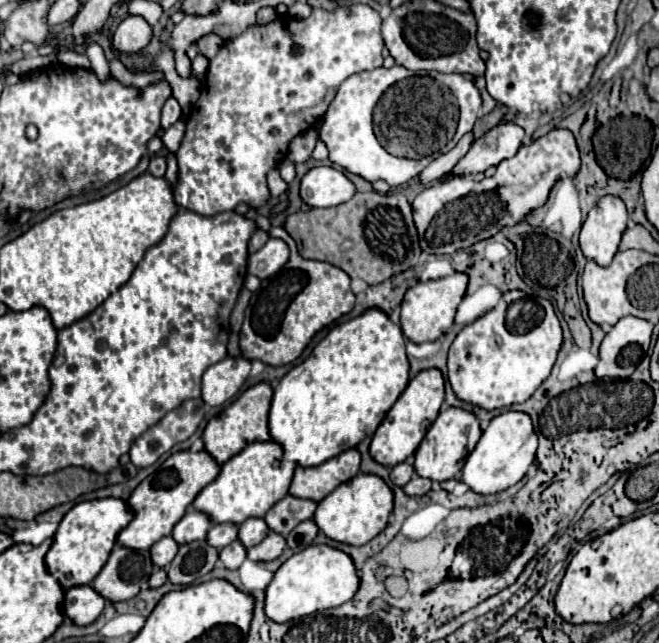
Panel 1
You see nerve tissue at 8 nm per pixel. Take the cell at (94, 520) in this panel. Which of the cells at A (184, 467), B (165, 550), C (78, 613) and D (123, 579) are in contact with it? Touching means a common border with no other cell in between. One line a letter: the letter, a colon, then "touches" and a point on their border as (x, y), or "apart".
A: touches (127, 524)
B: apart
C: touches (77, 586)
D: touches (102, 566)

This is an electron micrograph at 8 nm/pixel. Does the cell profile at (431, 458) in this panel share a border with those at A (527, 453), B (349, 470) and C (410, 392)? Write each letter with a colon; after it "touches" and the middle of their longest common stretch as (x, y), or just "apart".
A: touches (470, 451)
B: apart
C: touches (418, 446)

